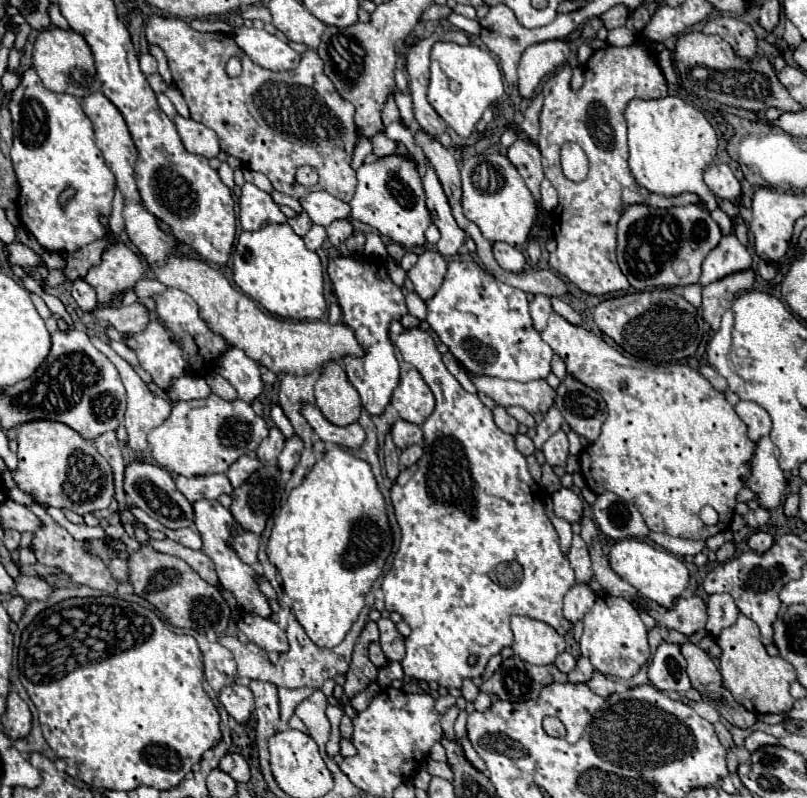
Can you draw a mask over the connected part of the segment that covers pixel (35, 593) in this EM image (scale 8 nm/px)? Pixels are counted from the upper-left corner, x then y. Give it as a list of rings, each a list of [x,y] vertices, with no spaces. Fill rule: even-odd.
[[[19,575],[15,579],[15,591],[19,597],[23,597],[25,601],[43,601],[49,597],[49,593],[53,591],[51,585],[47,585],[43,579],[39,577],[25,577],[25,575]]]

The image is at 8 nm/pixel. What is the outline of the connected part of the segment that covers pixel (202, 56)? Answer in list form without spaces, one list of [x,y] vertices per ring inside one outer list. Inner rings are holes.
[[[151,15],[145,25],[145,37],[147,37],[147,43],[159,45],[163,49],[171,75],[173,75],[173,83],[183,93],[183,97],[189,105],[189,111],[191,111],[191,119],[211,127],[217,133],[221,151],[241,159],[245,169],[253,169],[253,171],[267,175],[267,179],[271,181],[271,185],[277,191],[291,195],[295,199],[303,197],[305,193],[319,191],[319,189],[331,193],[333,197],[337,197],[345,203],[349,203],[353,199],[355,185],[357,185],[355,171],[351,167],[353,147],[357,143],[357,129],[355,129],[355,121],[353,121],[355,107],[337,93],[331,79],[323,73],[321,57],[313,49],[309,49],[307,53],[301,55],[301,63],[297,65],[297,69],[293,69],[289,73],[285,73],[285,71],[273,73],[273,71],[261,69],[259,65],[253,65],[253,61],[249,61],[249,57],[245,57],[245,53],[241,53],[241,49],[237,49],[233,35],[201,33],[201,31],[191,29],[189,23],[183,19]],[[231,57],[237,57],[243,65],[243,73],[239,77],[227,77],[227,73],[225,73],[225,63]],[[301,165],[311,165],[317,169],[317,173],[319,173],[317,185],[311,185],[311,187],[297,185],[295,171]]]

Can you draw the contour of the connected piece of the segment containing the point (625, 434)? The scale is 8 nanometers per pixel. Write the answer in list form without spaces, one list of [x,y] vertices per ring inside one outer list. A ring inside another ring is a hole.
[[[551,313],[541,339],[565,359],[567,371],[573,377],[603,395],[609,409],[599,439],[587,445],[585,453],[579,455],[581,473],[589,489],[597,495],[611,491],[623,501],[633,503],[643,515],[647,527],[657,533],[705,541],[727,531],[735,515],[735,495],[743,487],[741,477],[745,477],[745,461],[749,461],[749,453],[753,453],[753,441],[749,441],[745,423],[737,417],[733,405],[727,403],[723,393],[713,389],[711,383],[689,365],[678,362],[628,365],[629,358],[607,345],[601,337],[567,323],[557,313]],[[705,505],[711,505],[719,513],[719,523],[713,527],[707,527],[699,519],[699,511]]]

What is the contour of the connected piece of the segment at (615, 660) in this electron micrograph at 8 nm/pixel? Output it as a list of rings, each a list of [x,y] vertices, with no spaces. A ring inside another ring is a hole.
[[[597,597],[593,609],[583,619],[581,653],[589,657],[595,671],[603,675],[619,679],[629,679],[637,675],[637,671],[651,657],[647,643],[647,627],[643,625],[637,609],[621,597]]]

